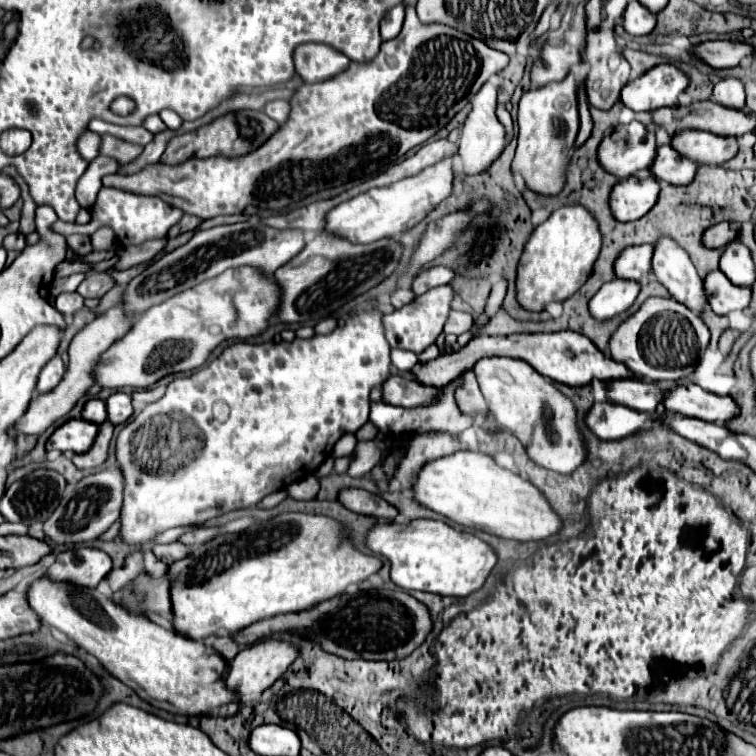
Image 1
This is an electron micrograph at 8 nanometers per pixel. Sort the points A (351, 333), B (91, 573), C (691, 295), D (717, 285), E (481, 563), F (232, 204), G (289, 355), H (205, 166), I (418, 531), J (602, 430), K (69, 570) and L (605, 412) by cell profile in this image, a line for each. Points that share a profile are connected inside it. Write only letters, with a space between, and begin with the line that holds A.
A G
B K
C
D
E I
F H
J L

